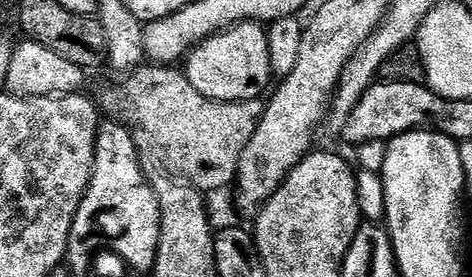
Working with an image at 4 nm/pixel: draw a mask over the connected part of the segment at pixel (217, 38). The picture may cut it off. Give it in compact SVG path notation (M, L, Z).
M240 22L238 26L207 38L187 55L185 73L189 84L193 84L193 88L197 88L201 96L212 98L214 102L262 99L273 82L266 29L257 22Z

